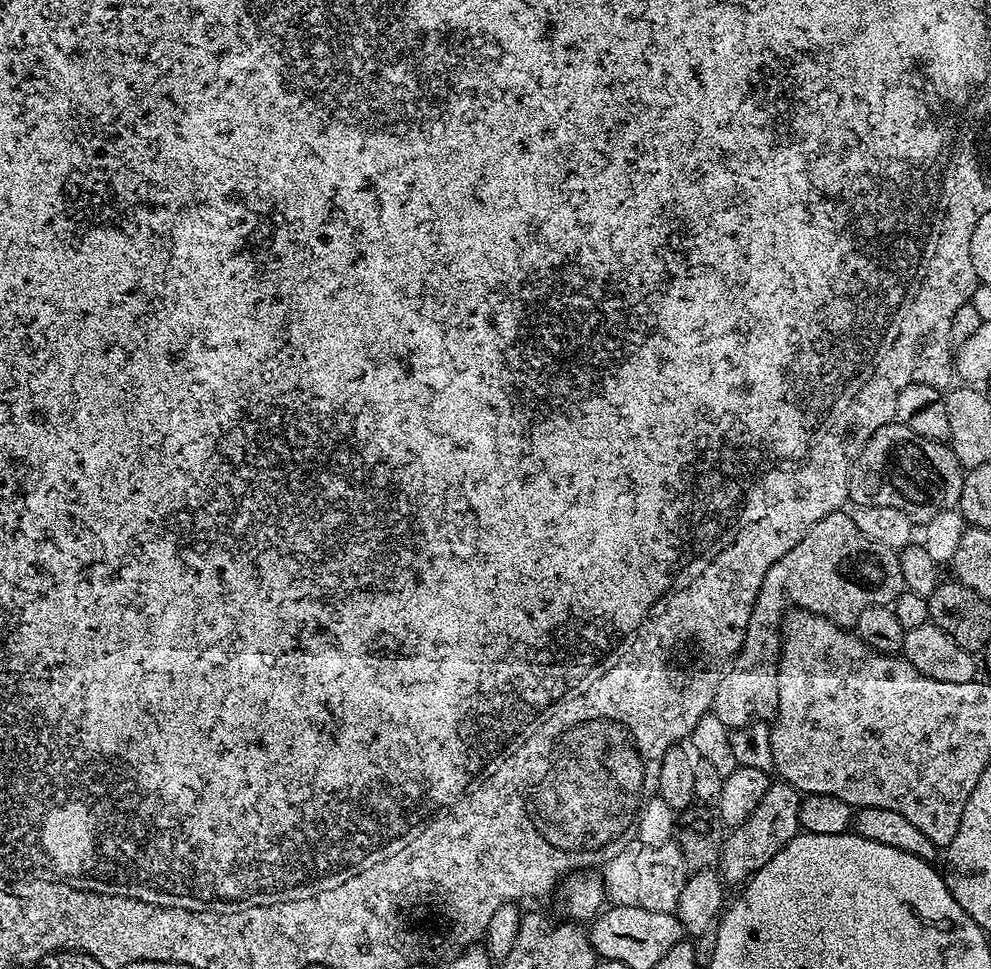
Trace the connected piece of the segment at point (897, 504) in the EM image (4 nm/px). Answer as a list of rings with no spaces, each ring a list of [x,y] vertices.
[[[893,422],[879,428],[859,451],[851,461],[848,474],[848,498],[853,505],[890,506],[909,516],[916,526],[922,526],[934,518],[934,514],[942,514],[959,505],[965,469],[960,467],[947,443],[922,438],[922,434],[914,434],[914,430],[906,430],[906,426]]]

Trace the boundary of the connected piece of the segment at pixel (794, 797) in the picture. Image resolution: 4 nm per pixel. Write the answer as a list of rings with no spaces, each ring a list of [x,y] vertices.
[[[783,782],[769,783],[766,790],[766,798],[746,818],[746,822],[735,825],[731,829],[732,837],[725,839],[722,844],[722,851],[718,859],[718,871],[721,877],[729,885],[743,885],[753,872],[757,872],[786,842],[790,842],[801,831],[798,810],[800,809],[801,793],[796,791],[794,786]]]

